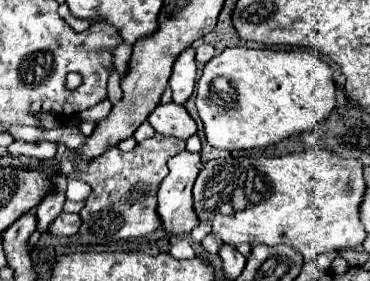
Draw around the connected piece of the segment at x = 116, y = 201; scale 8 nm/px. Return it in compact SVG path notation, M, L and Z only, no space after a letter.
M155 133L151 139L139 143L133 151L121 151L117 145L111 145L103 155L85 161L81 159L79 149L69 149L69 161L73 163L73 179L81 179L85 183L91 185L91 195L85 199L85 207L81 209L81 219L83 223L89 225L89 231L99 235L99 237L107 237L113 241L119 239L137 239L137 237L145 237L147 233L155 231L161 227L159 215L157 215L157 187L163 181L165 173L167 173L167 159L185 151L185 141L175 139L175 137L165 137L161 133Z

